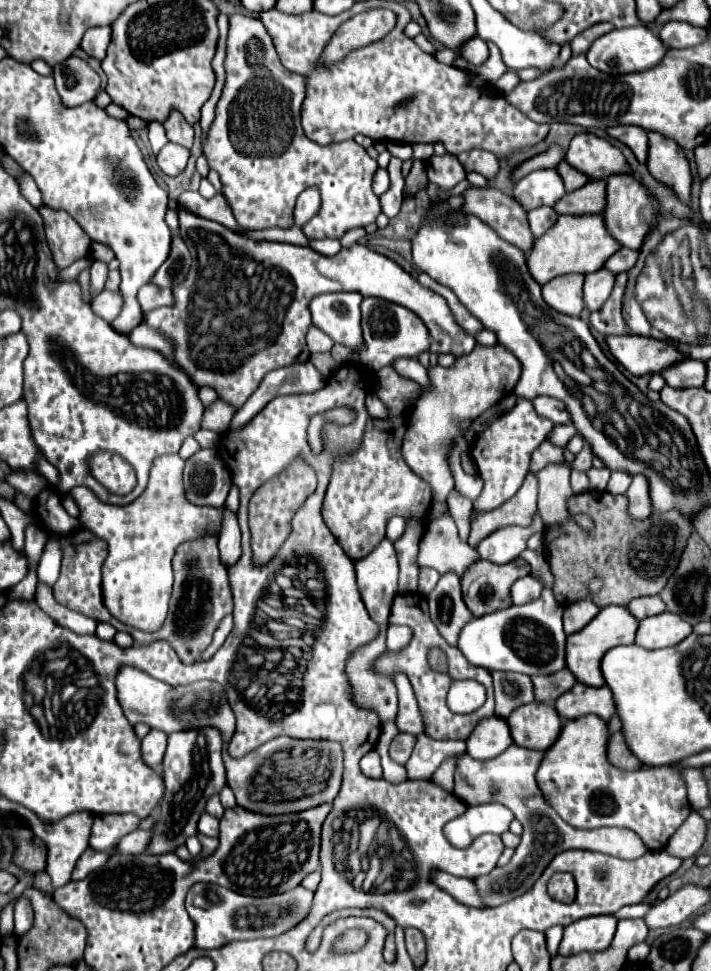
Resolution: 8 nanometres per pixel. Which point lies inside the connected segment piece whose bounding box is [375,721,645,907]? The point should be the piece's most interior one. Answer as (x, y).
(509, 778)

